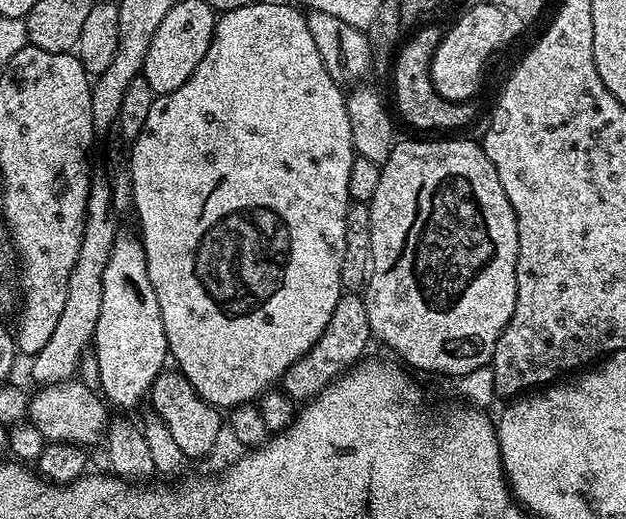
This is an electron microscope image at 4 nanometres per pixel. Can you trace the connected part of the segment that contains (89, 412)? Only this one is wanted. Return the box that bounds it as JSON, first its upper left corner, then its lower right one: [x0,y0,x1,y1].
[27,379,110,446]

